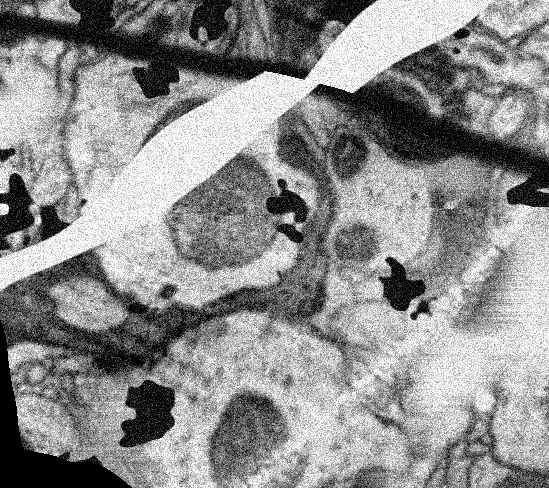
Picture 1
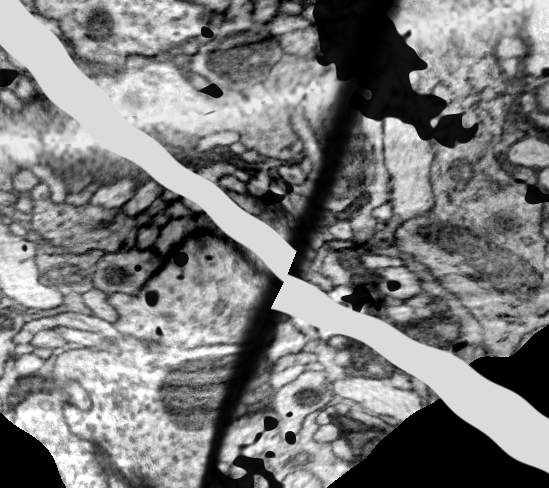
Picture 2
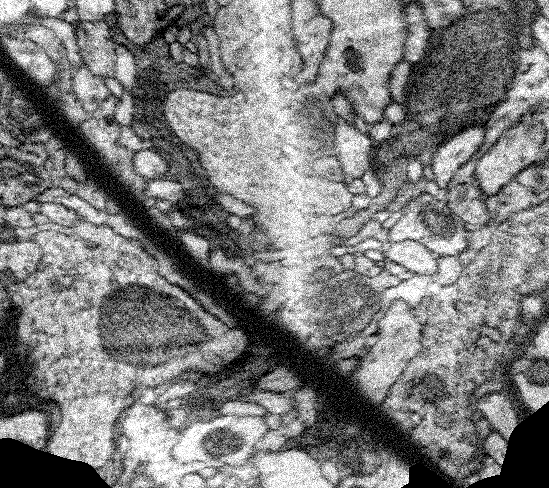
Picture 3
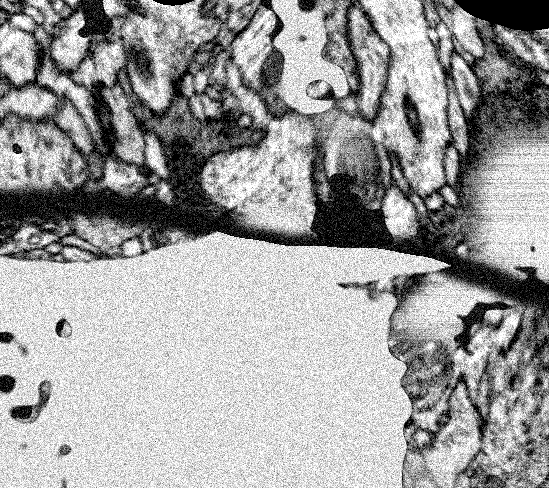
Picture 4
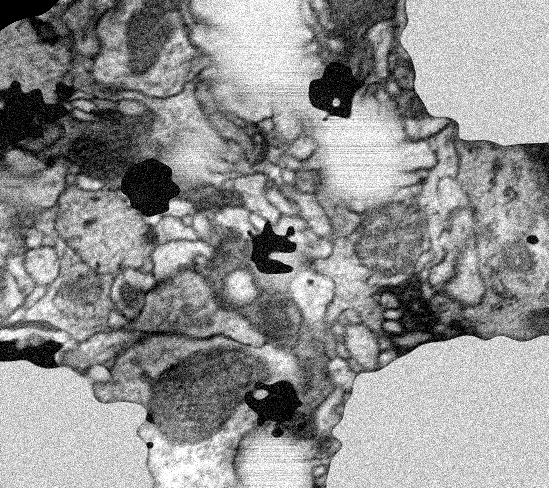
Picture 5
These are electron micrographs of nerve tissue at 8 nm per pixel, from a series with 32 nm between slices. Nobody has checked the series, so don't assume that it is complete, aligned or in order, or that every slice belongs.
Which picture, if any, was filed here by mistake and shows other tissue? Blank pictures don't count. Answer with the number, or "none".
1

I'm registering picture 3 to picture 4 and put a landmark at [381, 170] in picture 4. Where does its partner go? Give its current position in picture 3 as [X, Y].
[328, 117]

